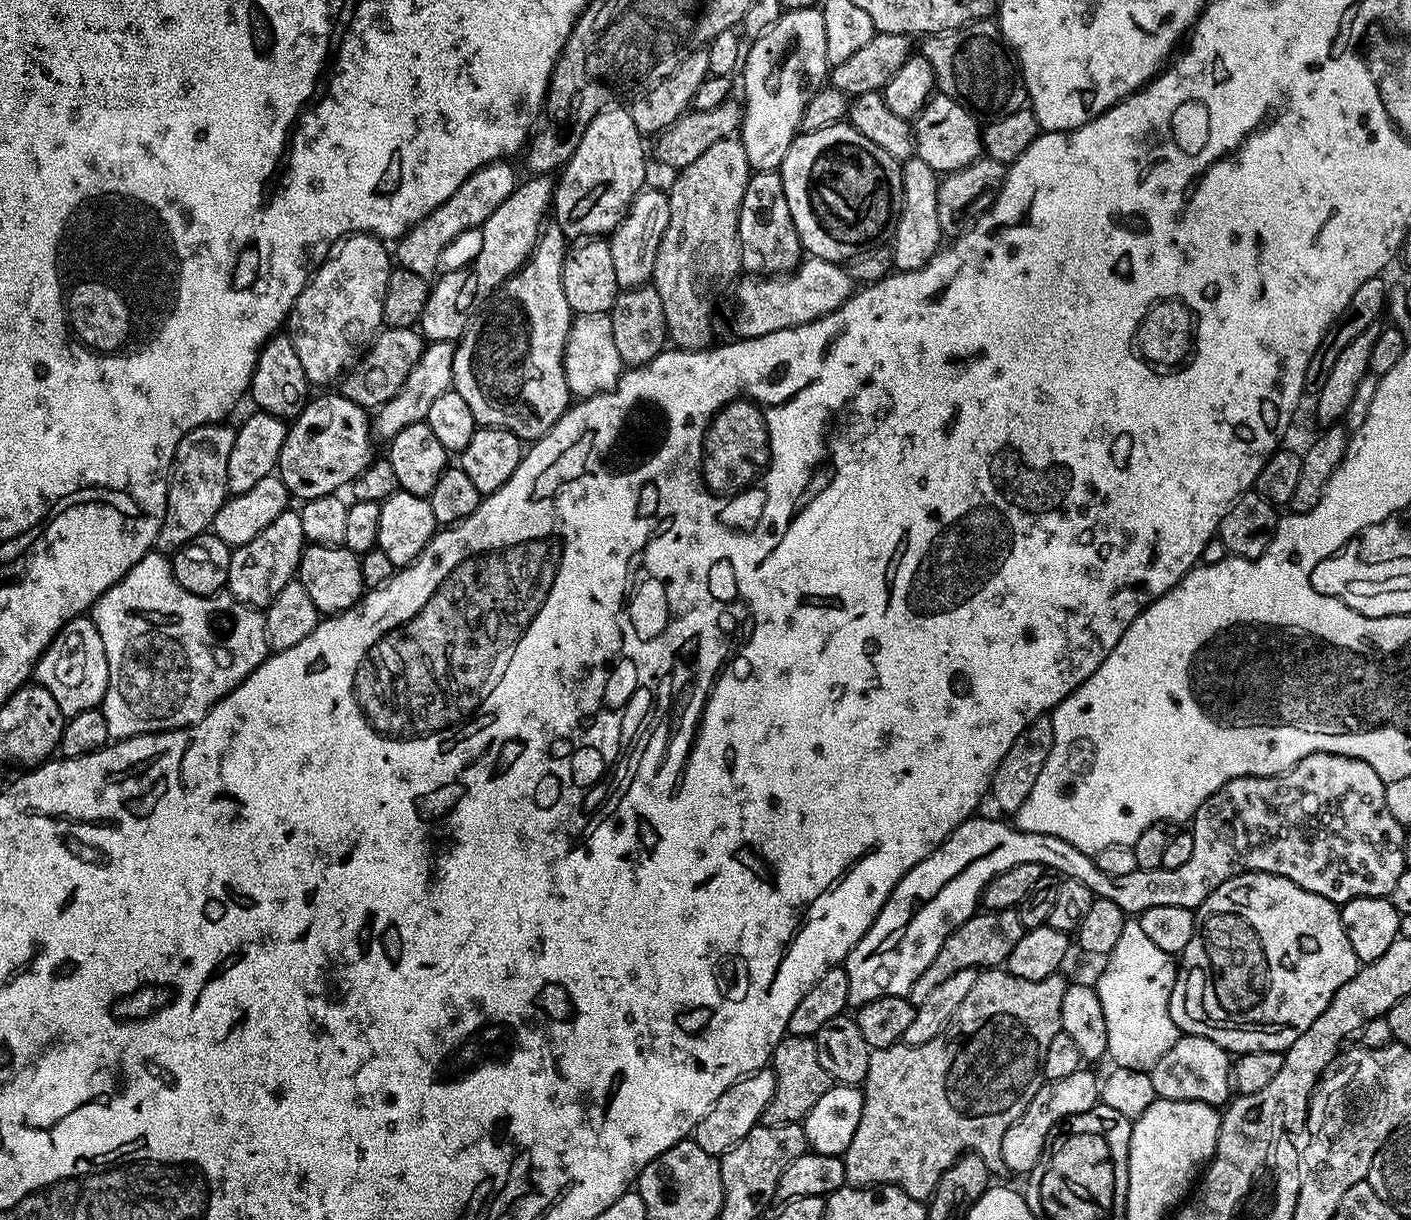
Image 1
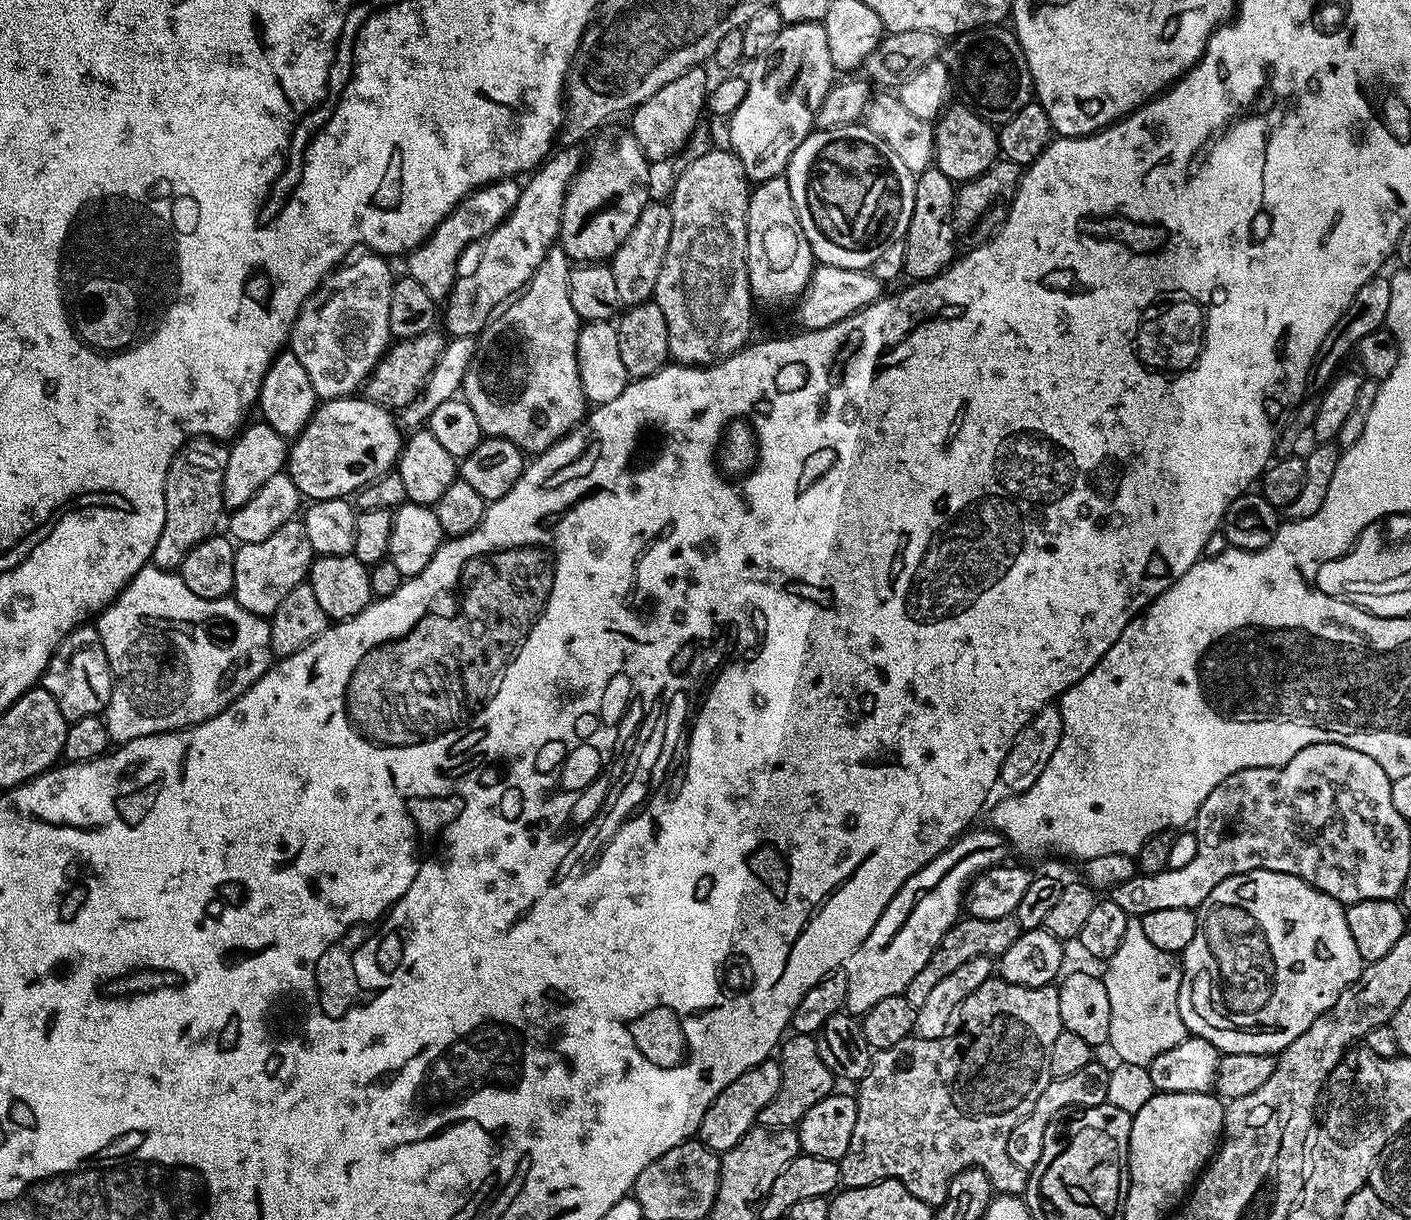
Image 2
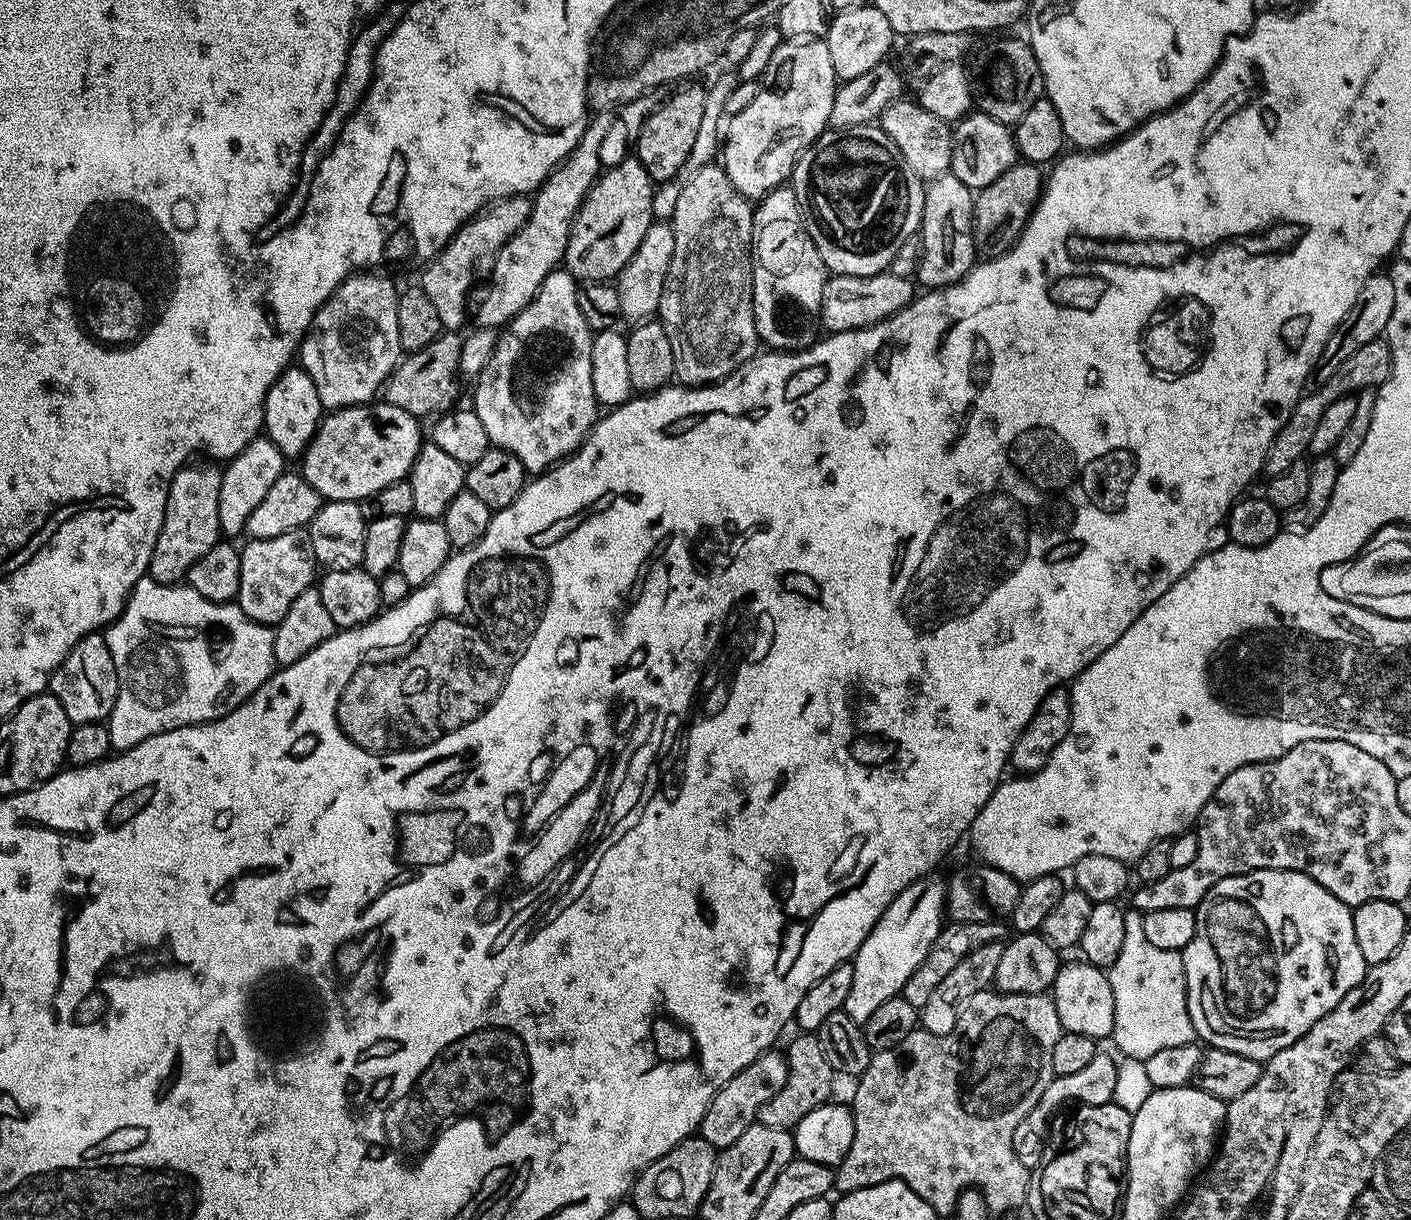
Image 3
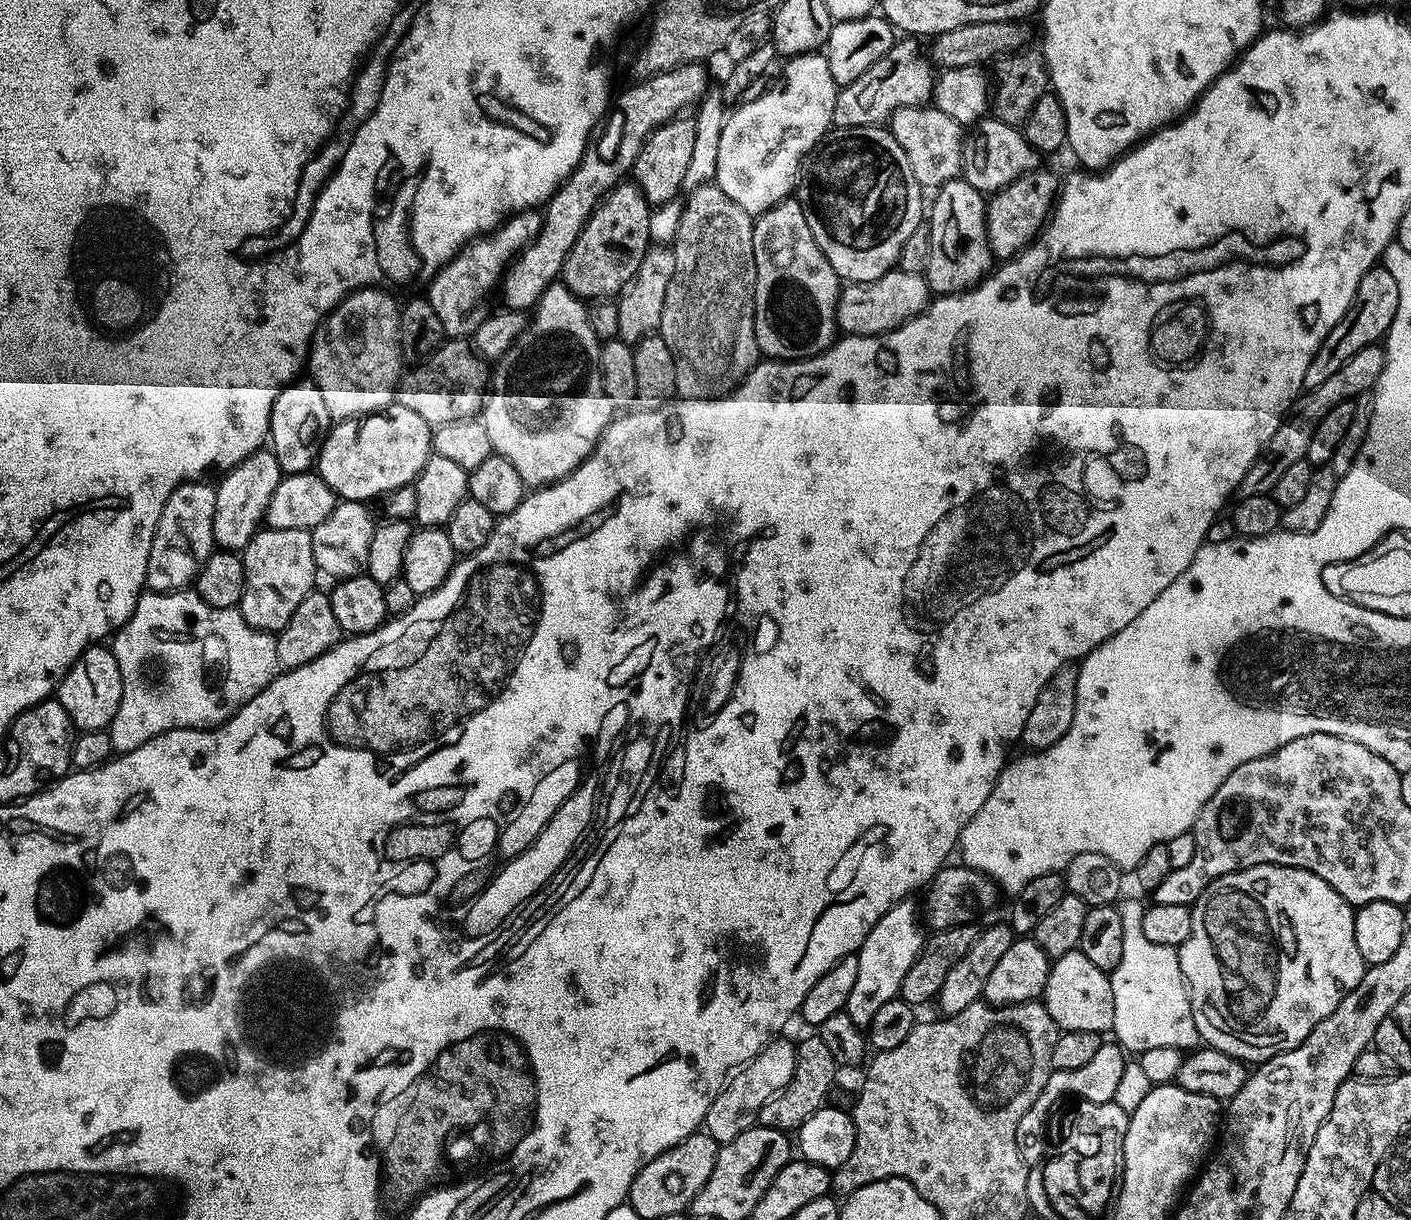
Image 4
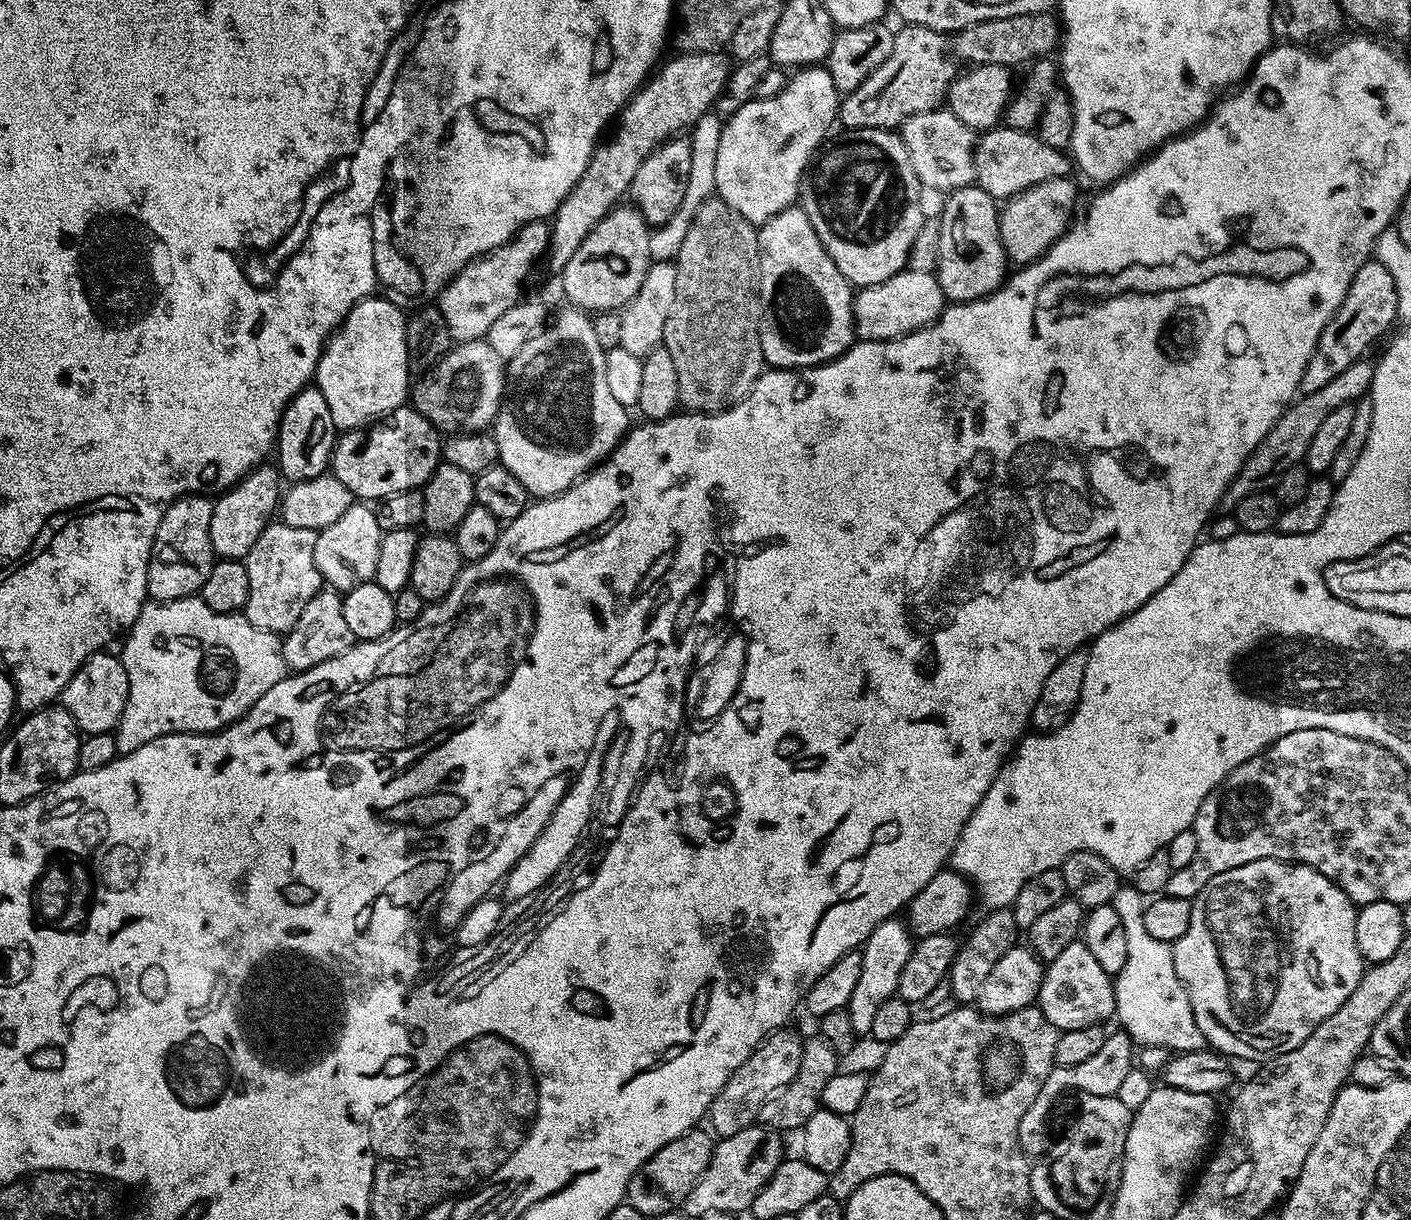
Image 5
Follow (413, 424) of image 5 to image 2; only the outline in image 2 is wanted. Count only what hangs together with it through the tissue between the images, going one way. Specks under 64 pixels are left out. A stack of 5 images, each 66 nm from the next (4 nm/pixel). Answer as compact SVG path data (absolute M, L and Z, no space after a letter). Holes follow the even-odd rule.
M355 395L341 400L325 400L313 412L310 422L291 441L286 461L289 478L298 486L301 497L313 500L338 500L351 497L379 476L393 471L402 447L401 425L389 409Z

